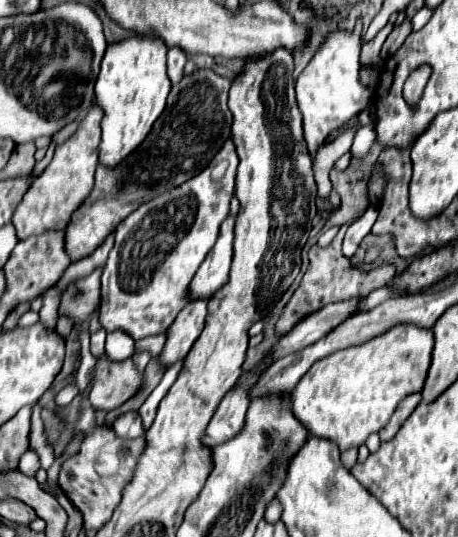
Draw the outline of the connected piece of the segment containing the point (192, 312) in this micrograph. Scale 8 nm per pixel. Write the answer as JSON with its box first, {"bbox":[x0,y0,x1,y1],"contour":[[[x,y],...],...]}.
{"bbox":[159,299,207,369],"contour":[[[193,299],[173,321],[171,329],[167,329],[167,343],[163,353],[159,355],[161,365],[167,369],[171,363],[183,359],[197,337],[205,327],[207,317],[207,299]]]}

